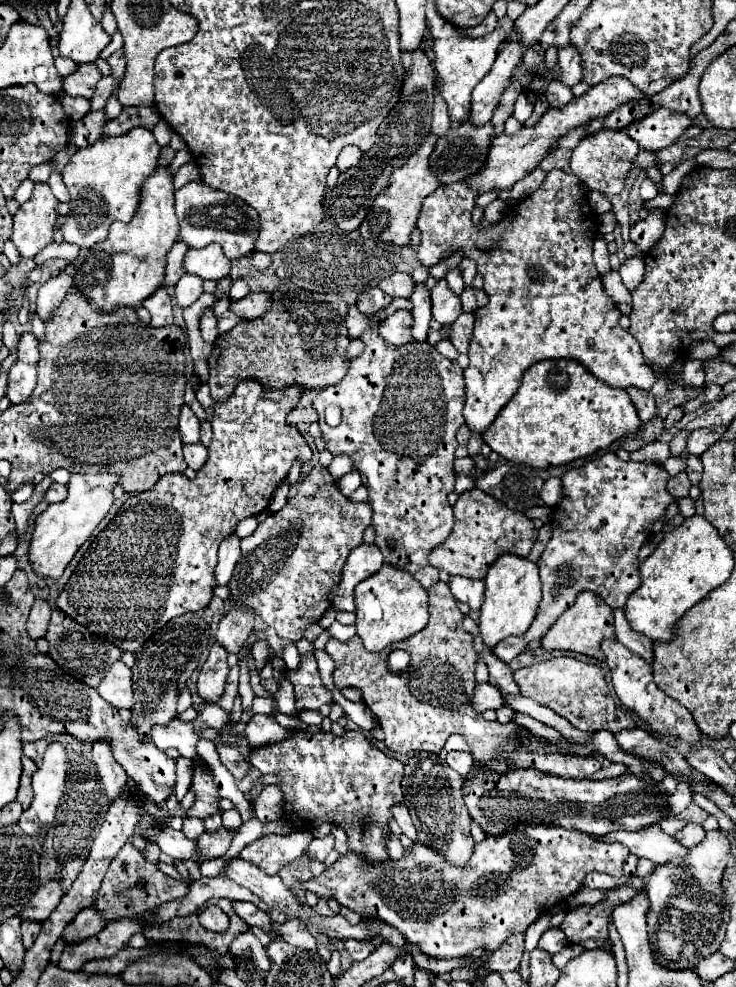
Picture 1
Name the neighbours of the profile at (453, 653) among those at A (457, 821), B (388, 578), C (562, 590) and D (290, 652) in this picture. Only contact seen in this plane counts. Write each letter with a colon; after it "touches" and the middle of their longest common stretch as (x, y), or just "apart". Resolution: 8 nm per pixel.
A: touches (423, 751)
B: touches (426, 623)
C: apart
D: apart

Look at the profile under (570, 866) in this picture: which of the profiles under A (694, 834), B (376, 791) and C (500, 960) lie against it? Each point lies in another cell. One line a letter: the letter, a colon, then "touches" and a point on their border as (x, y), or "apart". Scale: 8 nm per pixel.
A: apart
B: touches (379, 863)
C: touches (506, 939)

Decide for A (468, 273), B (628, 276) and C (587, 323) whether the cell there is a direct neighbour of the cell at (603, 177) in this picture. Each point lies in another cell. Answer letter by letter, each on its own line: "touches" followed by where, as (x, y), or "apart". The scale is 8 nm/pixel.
A: apart
B: apart
C: touches (575, 176)

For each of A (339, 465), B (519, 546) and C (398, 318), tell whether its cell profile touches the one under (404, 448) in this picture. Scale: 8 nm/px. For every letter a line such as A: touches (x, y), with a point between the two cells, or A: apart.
A: touches (348, 456)
B: touches (440, 543)
C: touches (382, 337)

